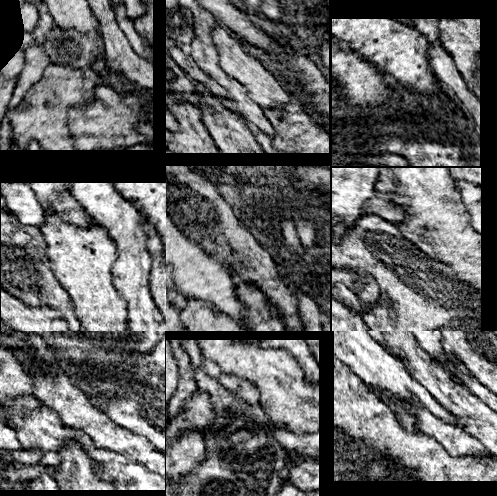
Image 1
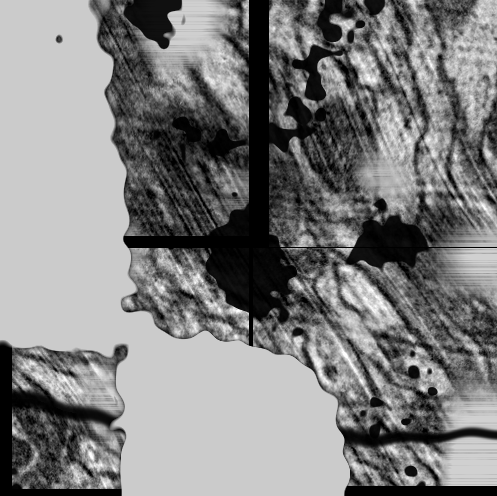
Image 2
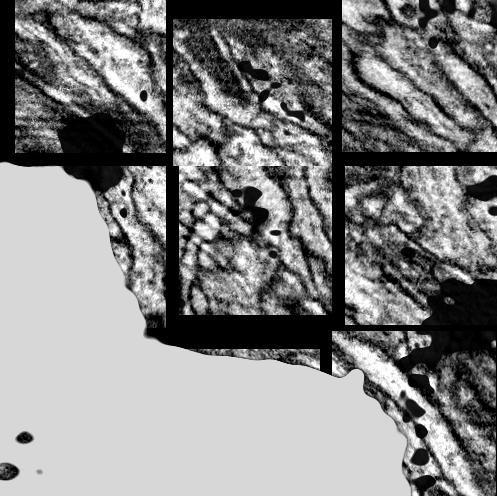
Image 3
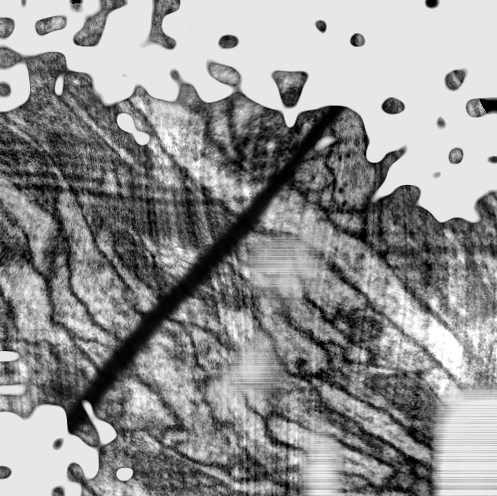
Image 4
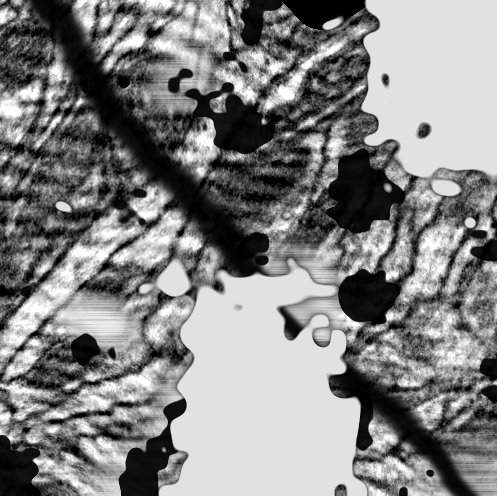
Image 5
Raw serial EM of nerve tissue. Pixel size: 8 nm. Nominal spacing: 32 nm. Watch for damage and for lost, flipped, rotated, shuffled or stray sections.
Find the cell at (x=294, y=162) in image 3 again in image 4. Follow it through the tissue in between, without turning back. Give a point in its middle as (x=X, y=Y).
(x=215, y=358)

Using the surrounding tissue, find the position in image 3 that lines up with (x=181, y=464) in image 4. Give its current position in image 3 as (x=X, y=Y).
(x=422, y=257)

